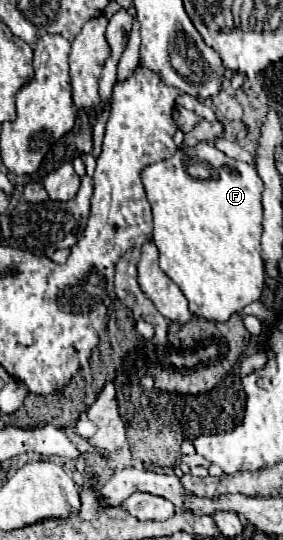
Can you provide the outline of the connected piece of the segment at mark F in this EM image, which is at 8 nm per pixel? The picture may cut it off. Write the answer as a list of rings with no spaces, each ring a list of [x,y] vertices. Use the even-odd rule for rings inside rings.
[[[198,142],[190,150],[178,148],[168,160],[150,164],[142,170],[142,184],[154,216],[154,244],[160,252],[160,268],[180,286],[194,316],[224,322],[234,312],[260,300],[264,290],[262,236],[262,190],[264,184],[252,164],[228,158],[210,142]]]

